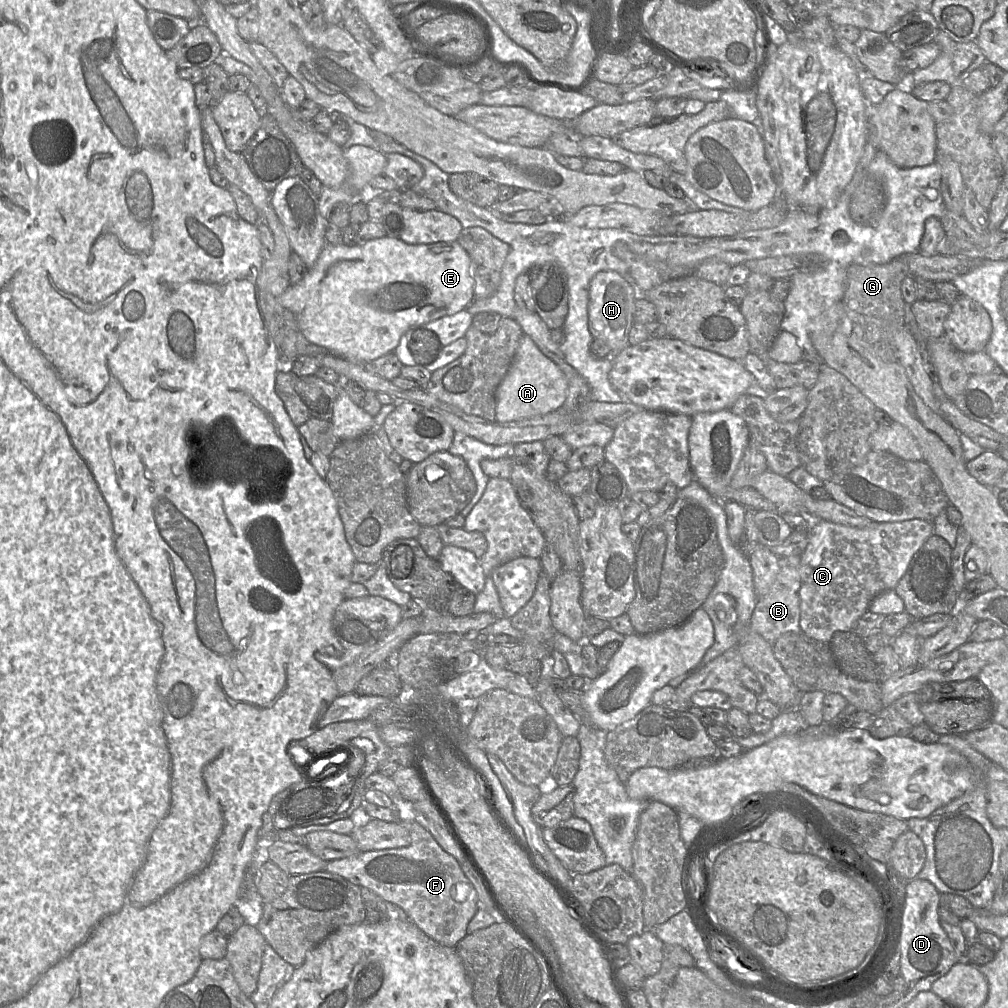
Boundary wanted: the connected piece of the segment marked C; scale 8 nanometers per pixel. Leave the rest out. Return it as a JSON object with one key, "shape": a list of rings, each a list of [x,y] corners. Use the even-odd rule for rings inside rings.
{"shape":[[[922,519],[875,523],[864,528],[825,520],[812,522],[809,541],[800,561],[800,631],[824,643],[828,643],[837,631],[851,631],[853,623],[868,611],[870,603],[877,595],[895,589],[914,555],[933,533],[932,522]]]}

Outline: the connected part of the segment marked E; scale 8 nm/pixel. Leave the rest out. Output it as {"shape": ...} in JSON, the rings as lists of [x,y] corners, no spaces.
{"shape":[[[386,235],[363,245],[326,244],[303,279],[291,284],[278,302],[295,315],[308,341],[327,348],[337,357],[365,363],[393,352],[409,328],[467,309],[475,299],[474,286],[470,257],[458,241],[407,244]]]}

